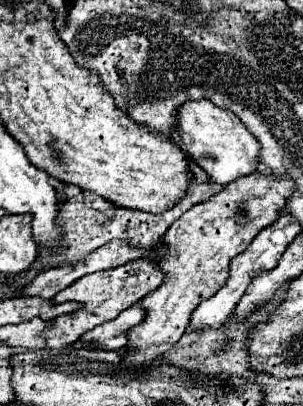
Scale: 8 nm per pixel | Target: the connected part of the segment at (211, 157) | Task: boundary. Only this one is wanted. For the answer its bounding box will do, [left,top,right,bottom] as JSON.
[177,100,261,186]

